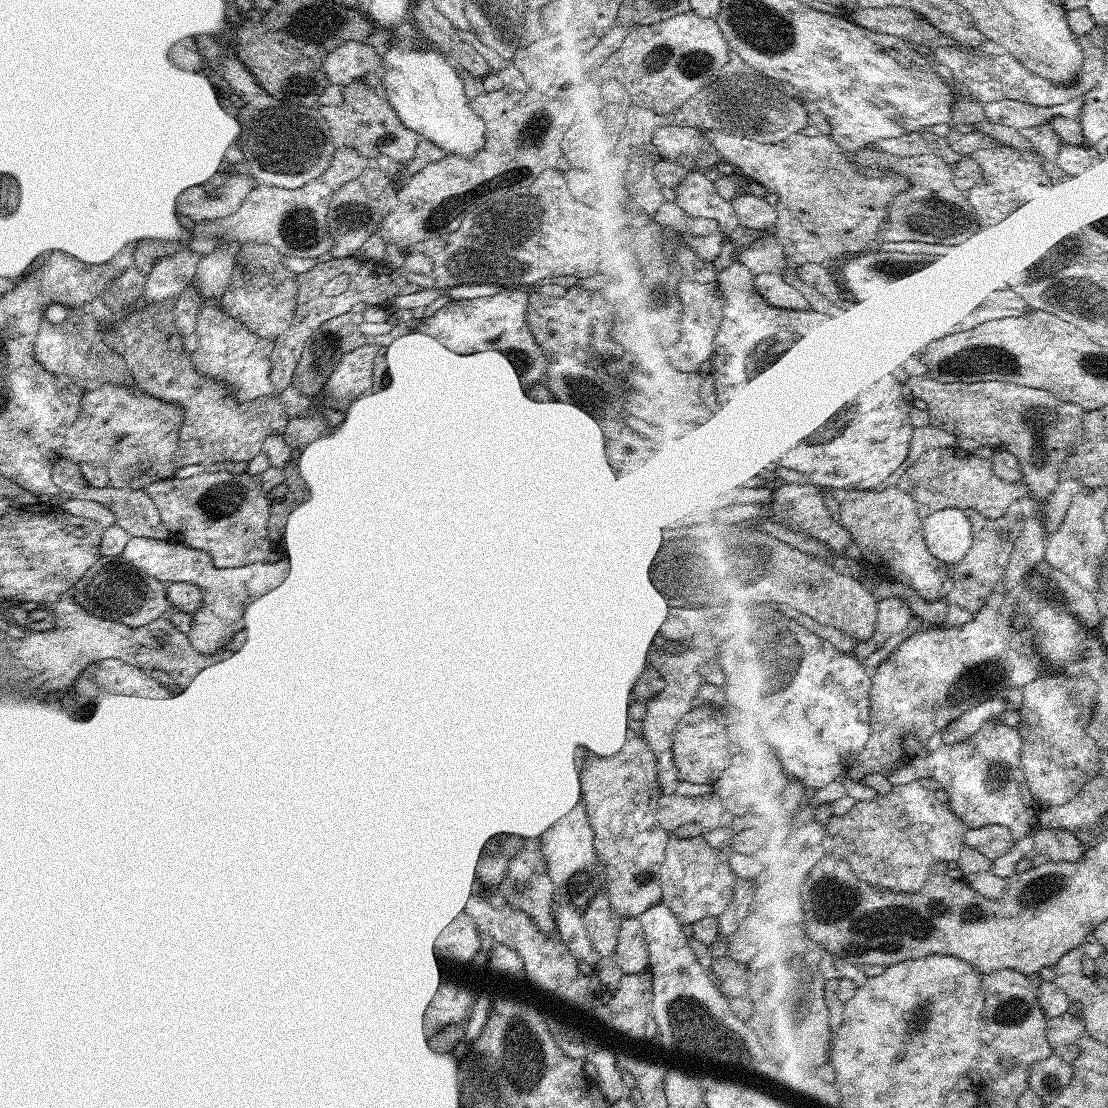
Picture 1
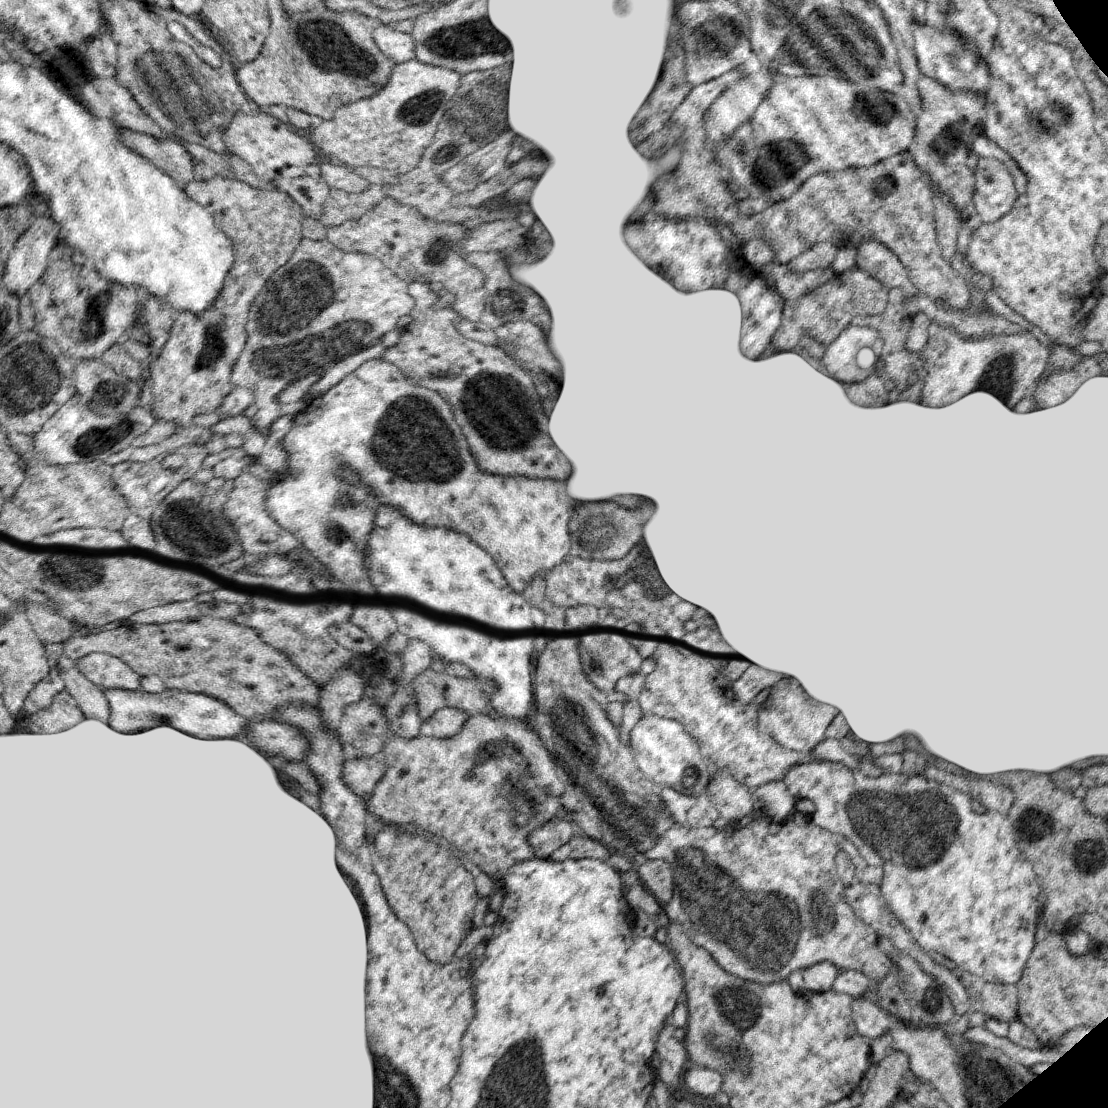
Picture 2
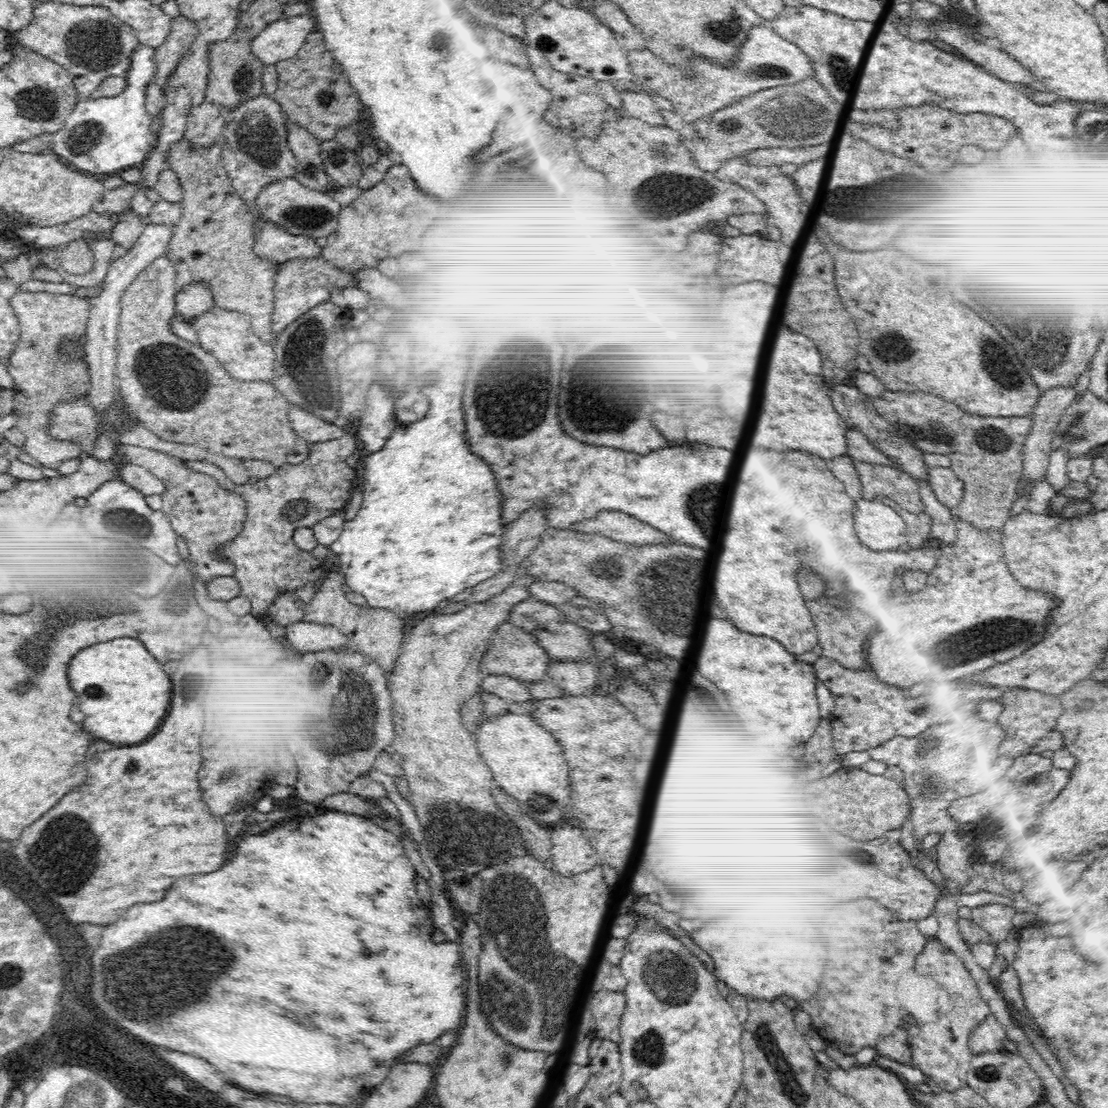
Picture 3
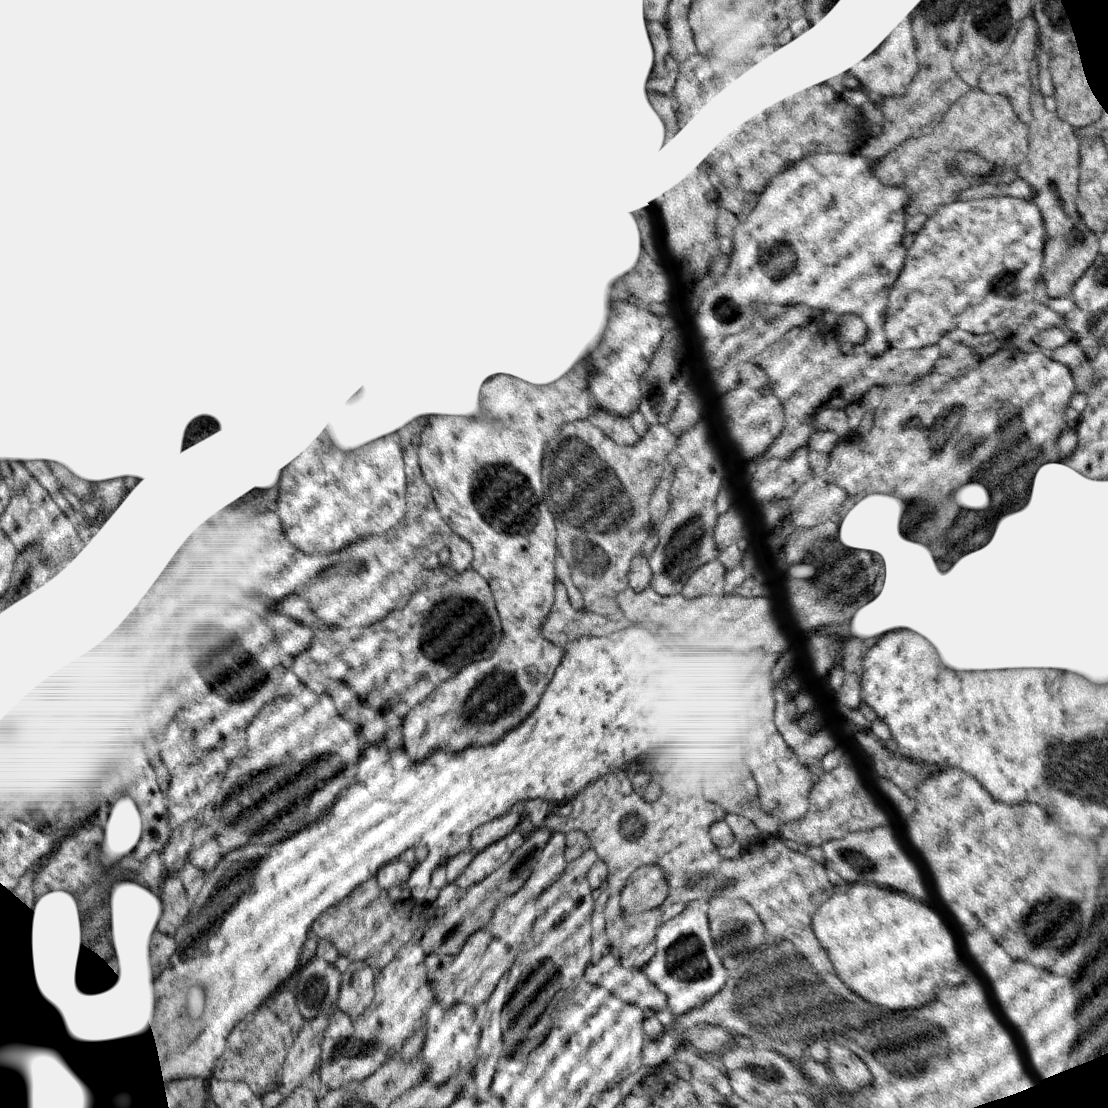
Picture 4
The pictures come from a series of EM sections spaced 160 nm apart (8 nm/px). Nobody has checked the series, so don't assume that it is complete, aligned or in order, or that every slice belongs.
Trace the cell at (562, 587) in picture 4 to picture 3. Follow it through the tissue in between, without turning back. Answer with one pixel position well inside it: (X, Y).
(520, 535)

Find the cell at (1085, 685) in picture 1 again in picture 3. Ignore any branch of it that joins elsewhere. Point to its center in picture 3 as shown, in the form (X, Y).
(1028, 716)

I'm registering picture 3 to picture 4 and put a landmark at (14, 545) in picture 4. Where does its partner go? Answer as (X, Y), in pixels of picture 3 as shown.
(786, 80)

